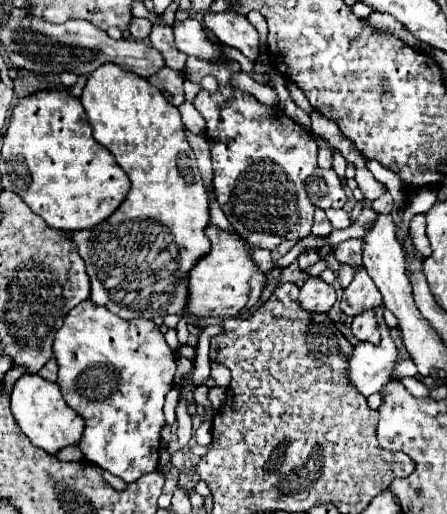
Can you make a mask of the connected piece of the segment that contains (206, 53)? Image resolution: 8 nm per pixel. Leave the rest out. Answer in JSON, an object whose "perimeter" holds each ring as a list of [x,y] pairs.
{"perimeter":[[[184,19],[174,23],[174,45],[186,55],[194,55],[200,59],[222,59],[222,53],[216,45],[212,45],[206,35],[204,27],[196,19]]]}

